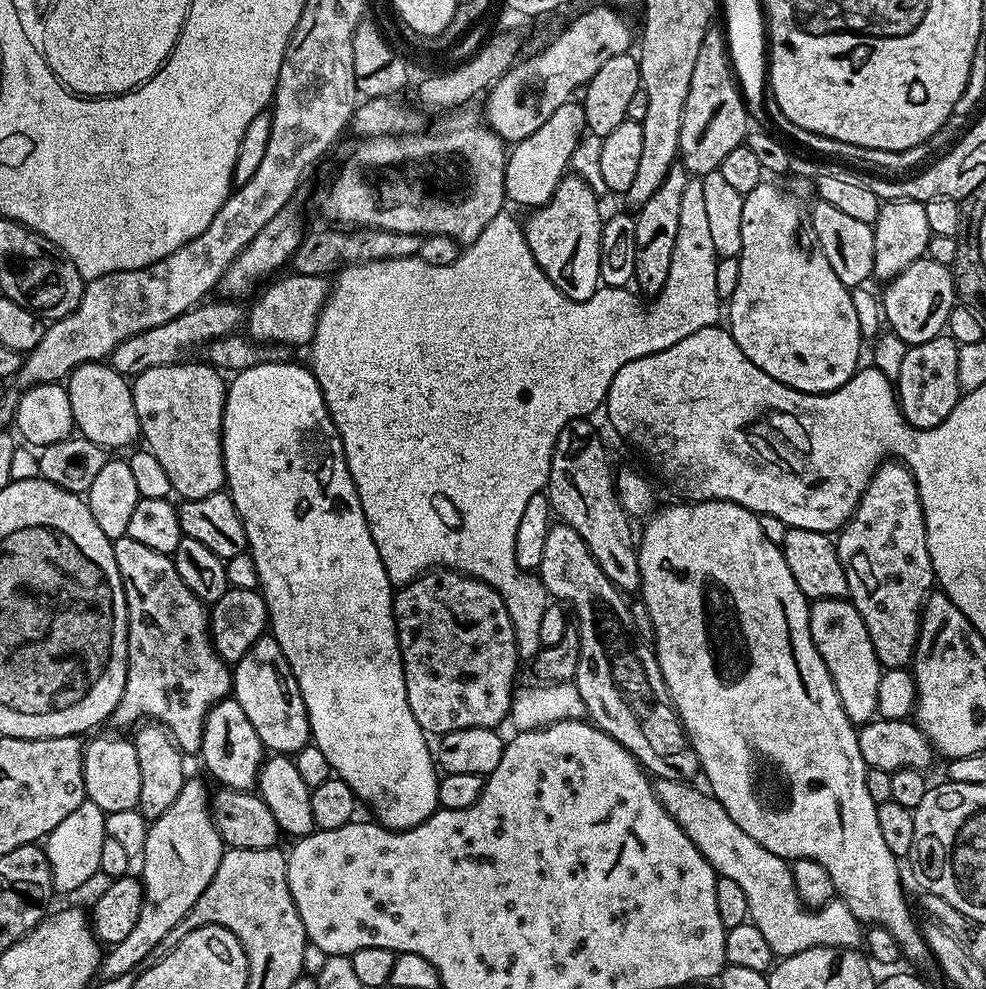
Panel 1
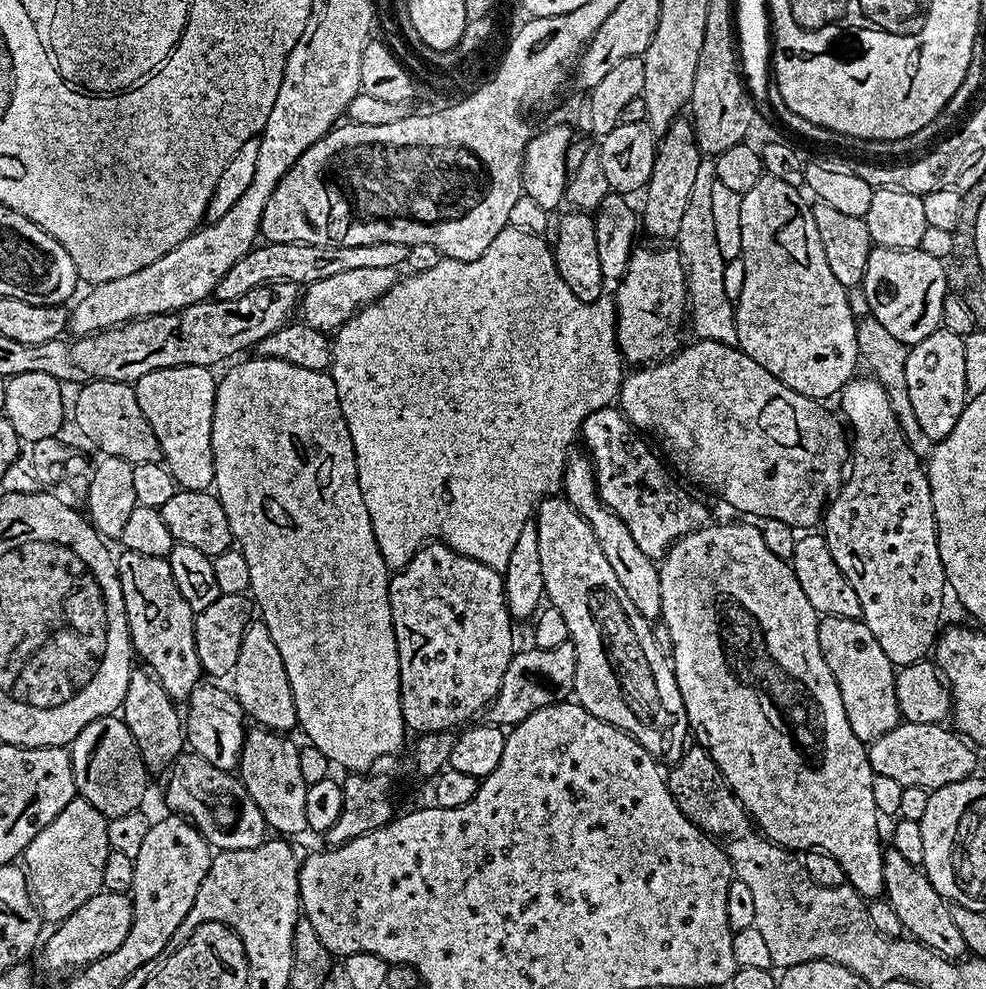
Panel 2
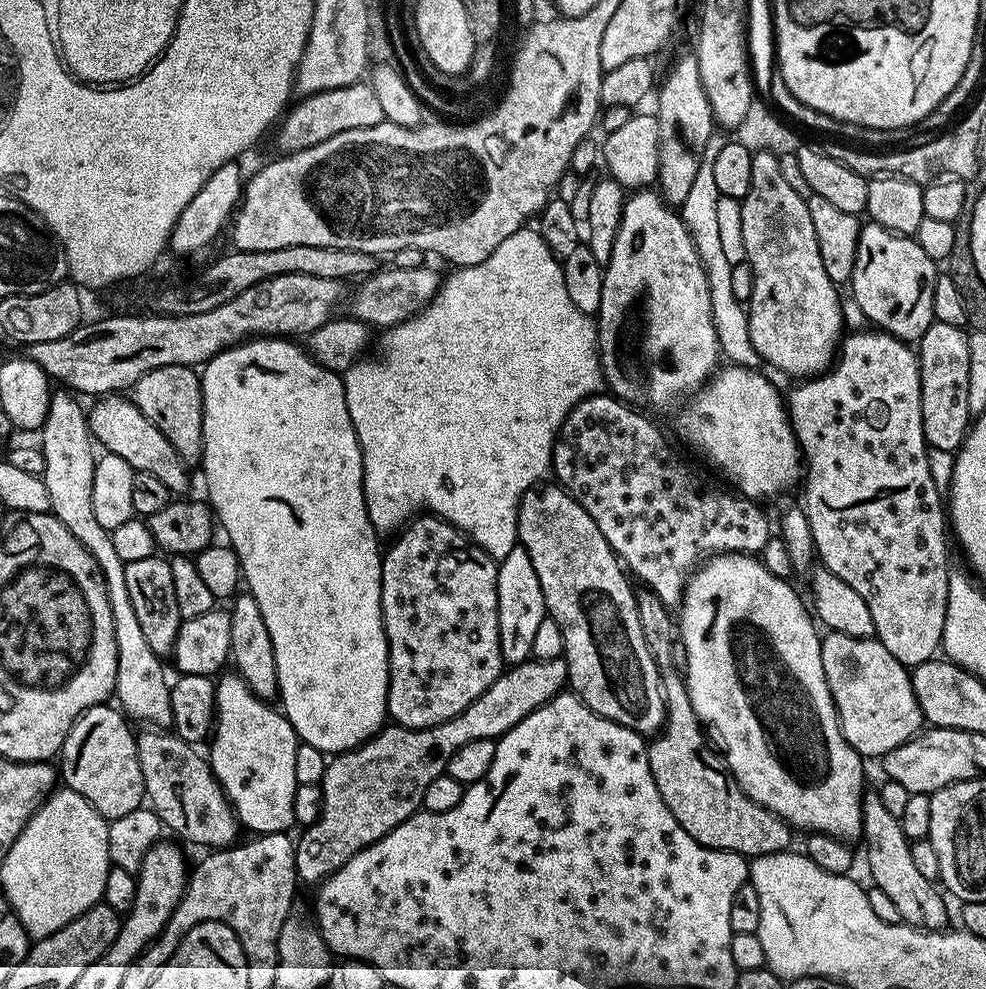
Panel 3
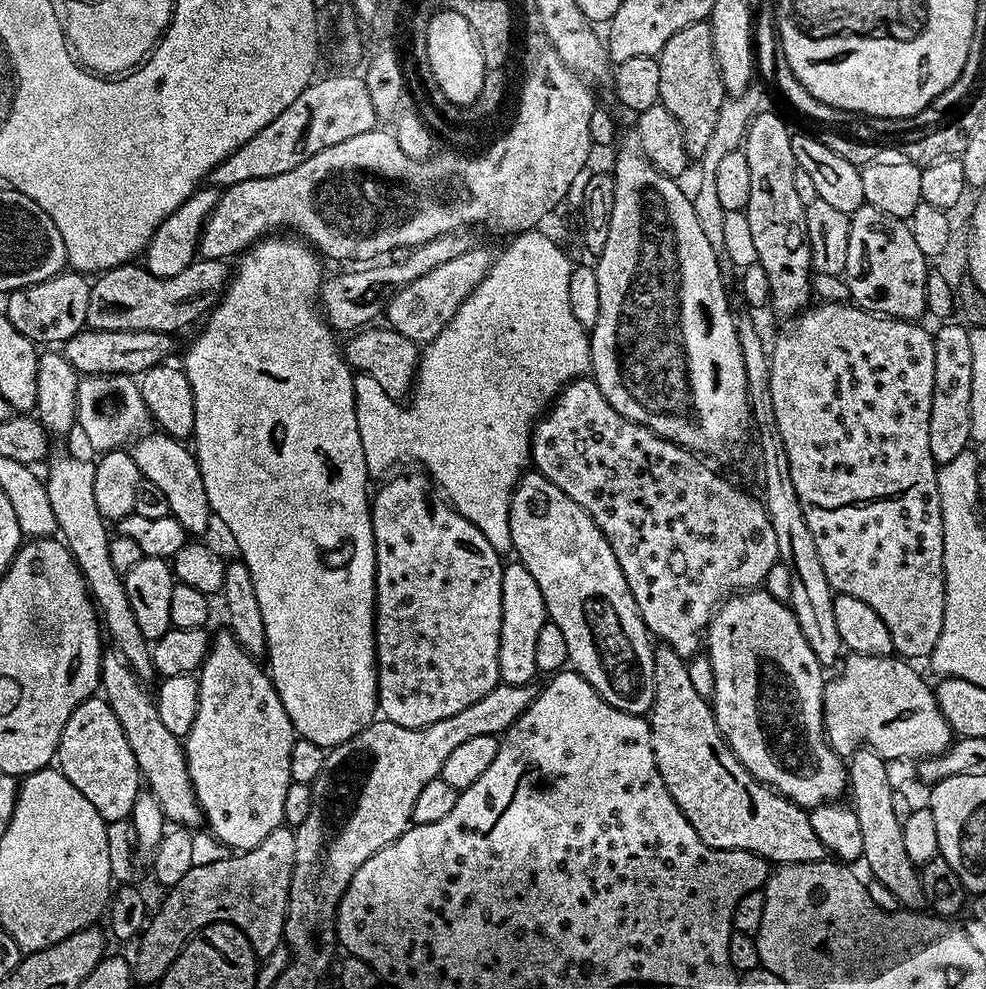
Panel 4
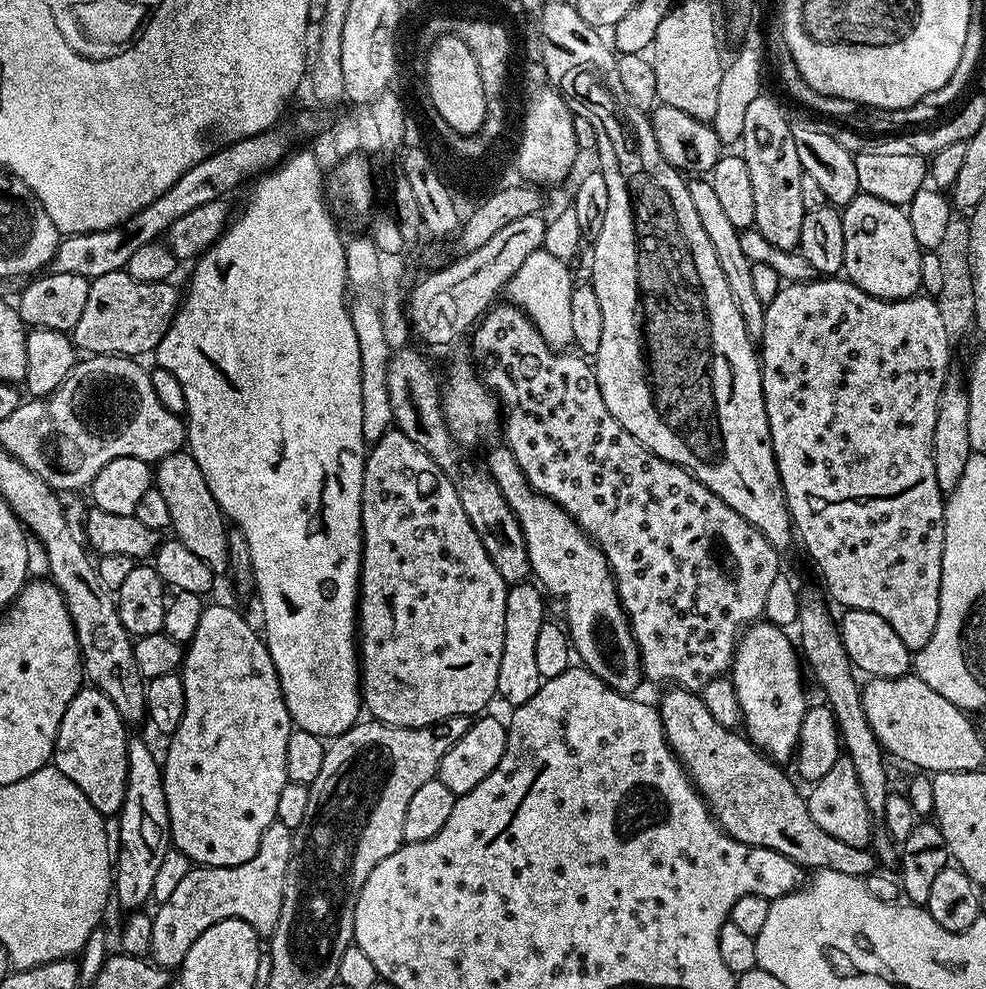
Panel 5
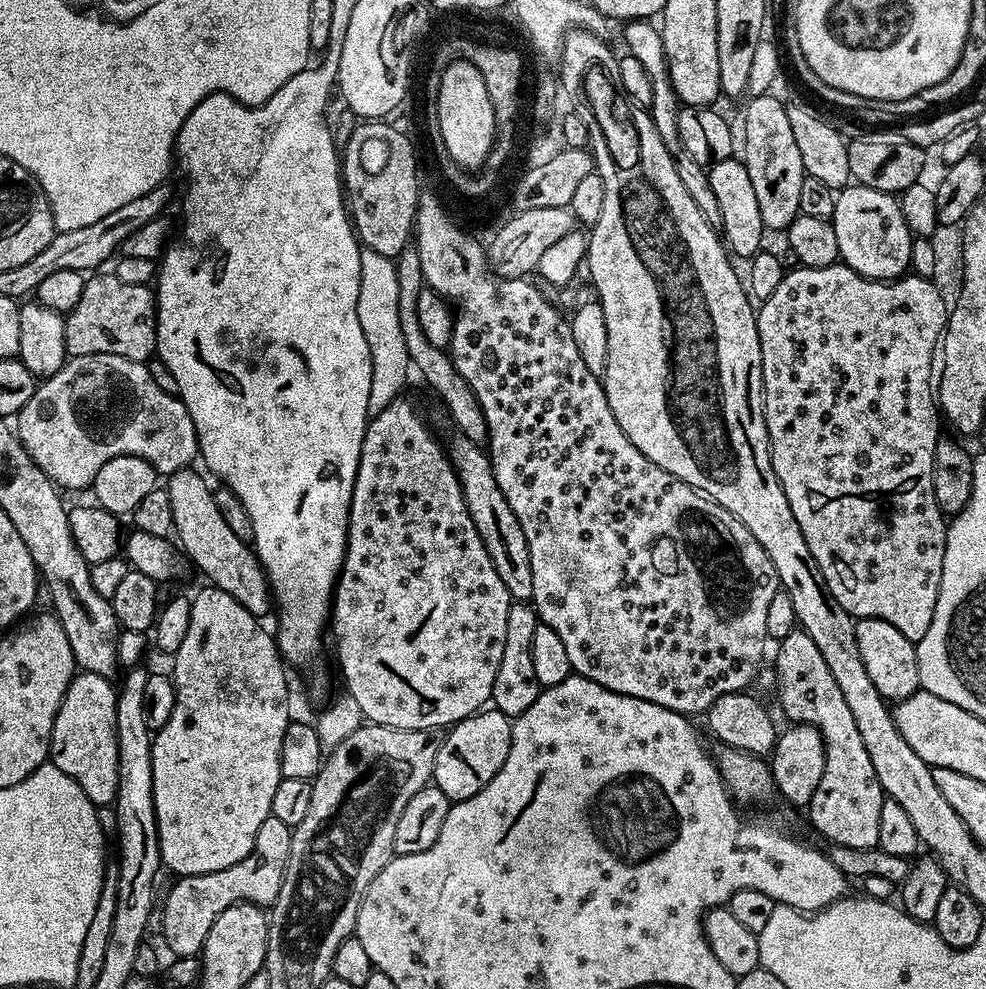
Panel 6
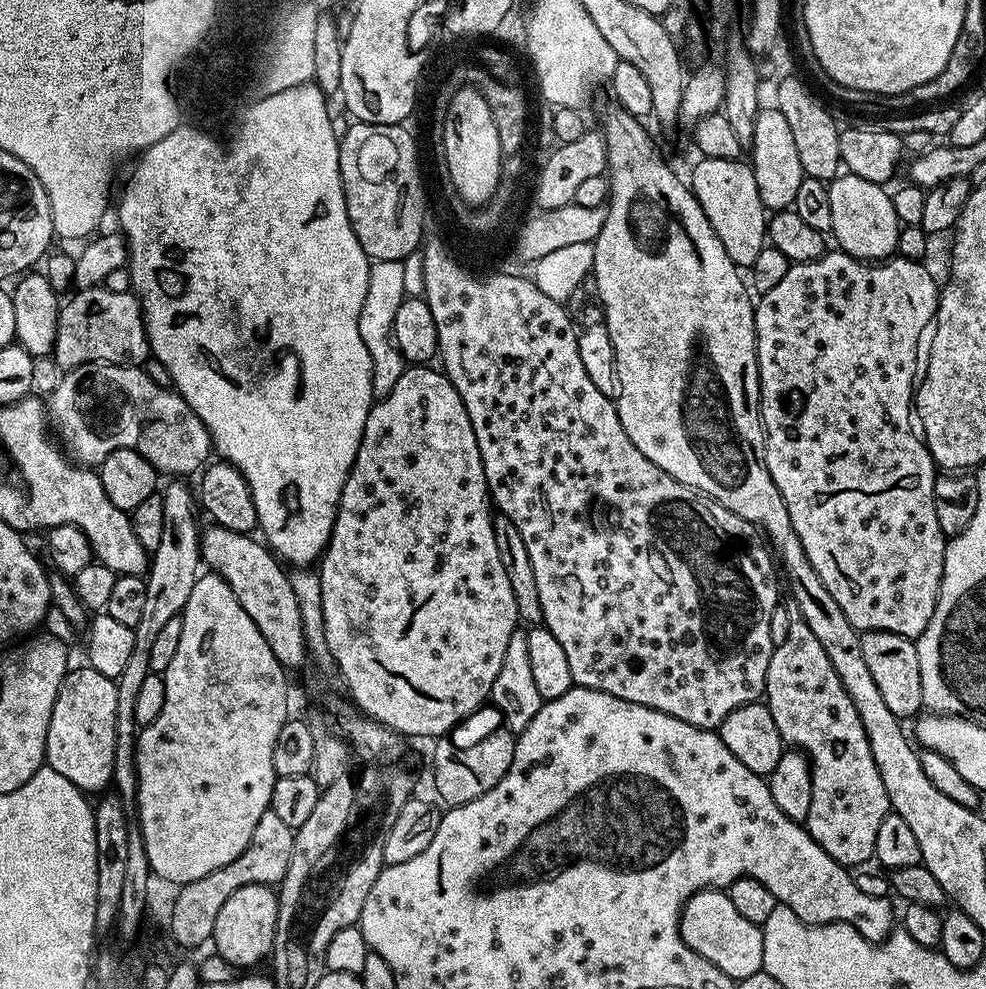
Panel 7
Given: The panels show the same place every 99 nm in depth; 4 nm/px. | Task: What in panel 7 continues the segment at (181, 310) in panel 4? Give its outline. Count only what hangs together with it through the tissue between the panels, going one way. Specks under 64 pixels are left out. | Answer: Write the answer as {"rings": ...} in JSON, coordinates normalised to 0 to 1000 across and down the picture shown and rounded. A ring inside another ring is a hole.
{"rings":[[[98,289],[74,294],[68,302],[64,304],[61,313],[59,336],[55,338],[55,354],[52,359],[61,374],[96,367],[142,370],[151,363],[146,319],[137,295]]]}

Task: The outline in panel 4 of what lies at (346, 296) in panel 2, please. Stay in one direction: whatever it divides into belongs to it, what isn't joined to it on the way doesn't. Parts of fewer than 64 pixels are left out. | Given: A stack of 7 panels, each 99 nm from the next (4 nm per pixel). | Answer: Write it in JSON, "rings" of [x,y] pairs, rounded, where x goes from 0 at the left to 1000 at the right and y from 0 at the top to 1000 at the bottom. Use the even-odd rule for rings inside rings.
{"rings":[[[481,249],[469,257],[469,261],[459,261],[436,277],[428,277],[420,285],[413,287],[411,291],[405,291],[402,296],[394,302],[391,312],[392,331],[399,332],[404,338],[412,338],[412,342],[422,345],[423,349],[433,349],[462,320],[465,309],[474,299],[487,288],[489,281],[495,278],[495,271],[501,262],[500,256],[495,256],[487,249]]]}

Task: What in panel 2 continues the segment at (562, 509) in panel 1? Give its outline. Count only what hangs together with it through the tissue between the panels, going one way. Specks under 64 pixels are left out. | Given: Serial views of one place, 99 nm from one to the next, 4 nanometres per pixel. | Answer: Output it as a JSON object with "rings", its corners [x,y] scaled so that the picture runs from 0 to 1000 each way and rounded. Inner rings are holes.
{"rings":[[[577,460],[576,467],[572,471],[570,501],[578,508],[578,512],[582,512],[582,516],[586,516],[586,520],[590,520],[590,524],[594,524],[598,536],[602,536],[602,544],[606,544],[606,552],[611,552],[611,560],[615,563],[615,568],[619,568],[623,581],[626,582],[635,605],[639,605],[643,617],[647,617],[647,621],[651,621],[653,627],[668,628],[671,590],[666,567],[651,560],[651,556],[644,551],[643,544],[639,544],[639,536],[635,536],[631,526],[611,508],[604,490],[604,478],[600,476],[600,467],[595,460]]]}

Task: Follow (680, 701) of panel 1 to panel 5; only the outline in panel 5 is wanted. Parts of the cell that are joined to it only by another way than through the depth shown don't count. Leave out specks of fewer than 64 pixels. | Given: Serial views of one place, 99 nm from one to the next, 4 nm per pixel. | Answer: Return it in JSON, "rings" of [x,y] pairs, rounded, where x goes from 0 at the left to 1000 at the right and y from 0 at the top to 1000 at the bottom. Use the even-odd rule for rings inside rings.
{"rings":[[[768,629],[756,635],[746,652],[740,676],[754,739],[776,764],[788,770],[804,767],[807,753],[811,750],[813,730],[822,715],[815,701],[813,667],[804,644],[802,647],[799,642],[788,631],[778,629]]]}

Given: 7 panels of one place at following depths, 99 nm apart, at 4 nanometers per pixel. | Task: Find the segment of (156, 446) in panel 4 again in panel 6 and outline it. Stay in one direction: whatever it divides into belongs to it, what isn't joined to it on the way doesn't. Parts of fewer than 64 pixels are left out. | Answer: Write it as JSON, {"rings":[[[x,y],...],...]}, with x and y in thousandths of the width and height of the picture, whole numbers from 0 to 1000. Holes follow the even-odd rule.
{"rings":[[[195,471],[186,473],[168,485],[172,512],[176,515],[174,532],[177,545],[186,561],[195,565],[196,572],[211,585],[208,587],[214,594],[224,595],[226,599],[233,601],[233,605],[254,617],[256,623],[268,625],[278,615],[272,581],[264,571],[259,557],[245,544],[241,544],[237,536],[233,536],[233,532],[229,532],[229,524],[225,524],[219,511],[216,490],[211,490],[197,474]]]}

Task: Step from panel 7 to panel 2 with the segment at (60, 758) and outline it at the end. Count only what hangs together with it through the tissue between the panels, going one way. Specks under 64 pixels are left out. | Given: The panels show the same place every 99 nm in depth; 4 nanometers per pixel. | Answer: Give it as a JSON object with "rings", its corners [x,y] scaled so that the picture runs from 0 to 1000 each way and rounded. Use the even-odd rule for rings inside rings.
{"rings":[[[121,723],[104,724],[71,753],[73,782],[80,808],[91,811],[108,827],[132,823],[143,816],[146,804],[150,801],[152,782],[146,776],[140,754]]]}

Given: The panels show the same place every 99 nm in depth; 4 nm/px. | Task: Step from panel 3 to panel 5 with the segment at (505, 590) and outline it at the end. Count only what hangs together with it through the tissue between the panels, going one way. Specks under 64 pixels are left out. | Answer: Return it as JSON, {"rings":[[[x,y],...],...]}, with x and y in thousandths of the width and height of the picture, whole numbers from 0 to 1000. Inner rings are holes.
{"rings":[[[540,588],[520,590],[513,601],[511,656],[509,657],[509,669],[505,669],[503,704],[519,712],[518,714],[538,710],[538,706],[546,702],[550,691],[550,686],[546,681],[546,672],[542,666],[542,652],[546,645],[546,637],[550,637],[550,633],[554,630],[552,607],[554,608],[553,600]]]}

